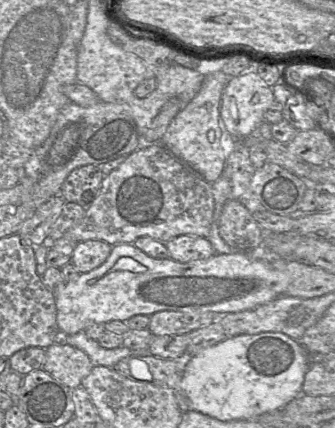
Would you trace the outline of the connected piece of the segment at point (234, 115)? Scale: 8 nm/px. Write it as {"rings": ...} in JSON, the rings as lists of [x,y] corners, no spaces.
{"rings":[[[256,73],[231,77],[220,103],[220,117],[235,139],[250,136],[265,122],[265,113],[275,104],[272,87]]]}

